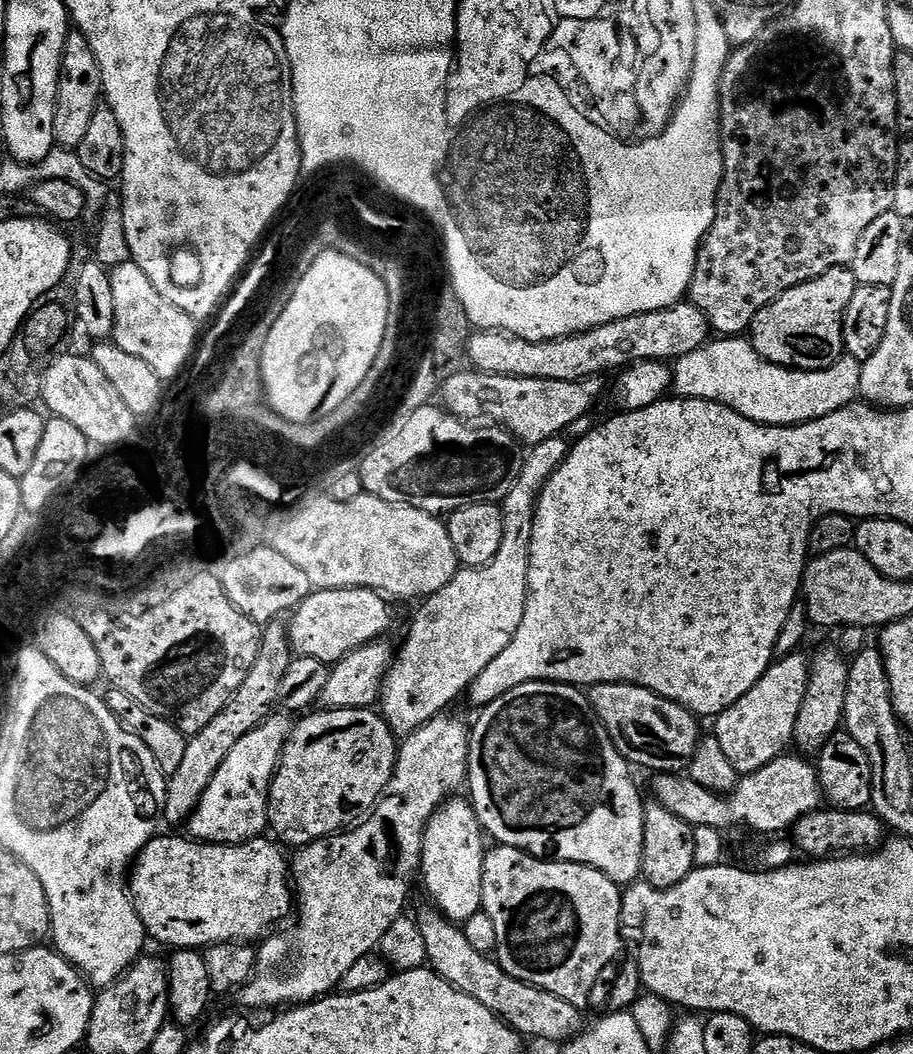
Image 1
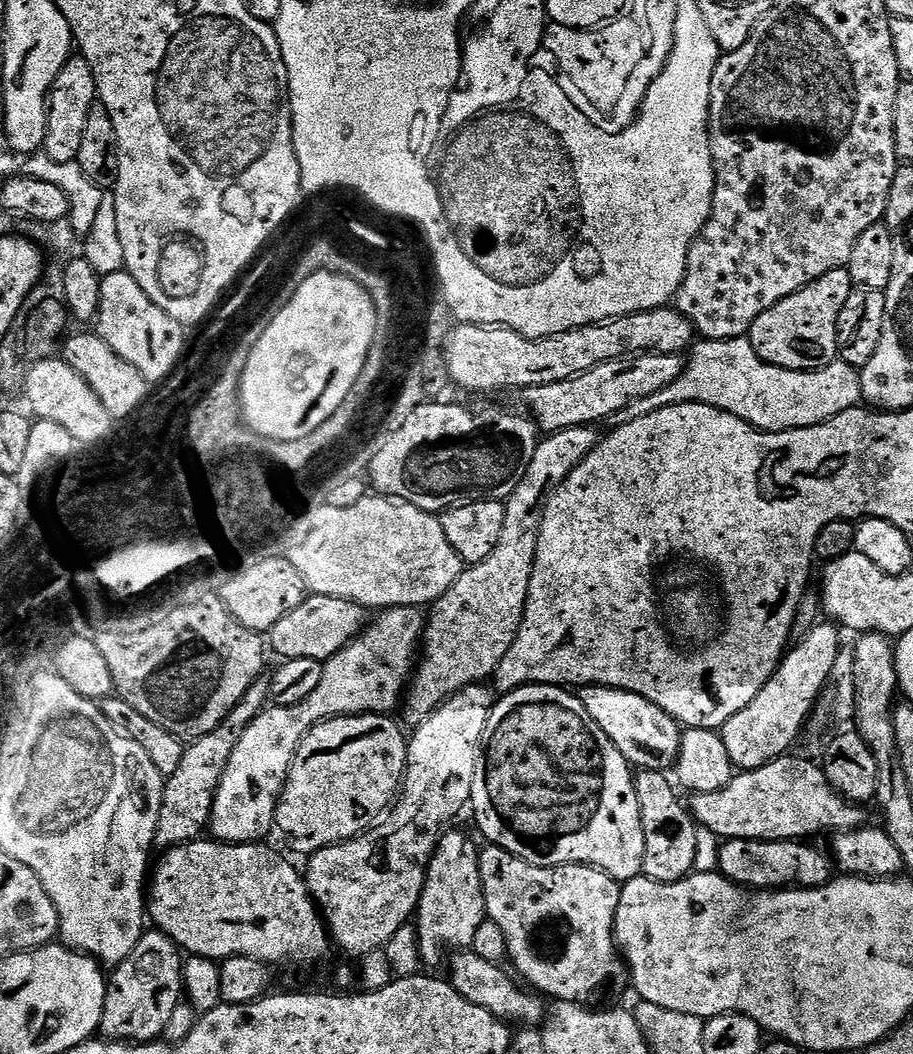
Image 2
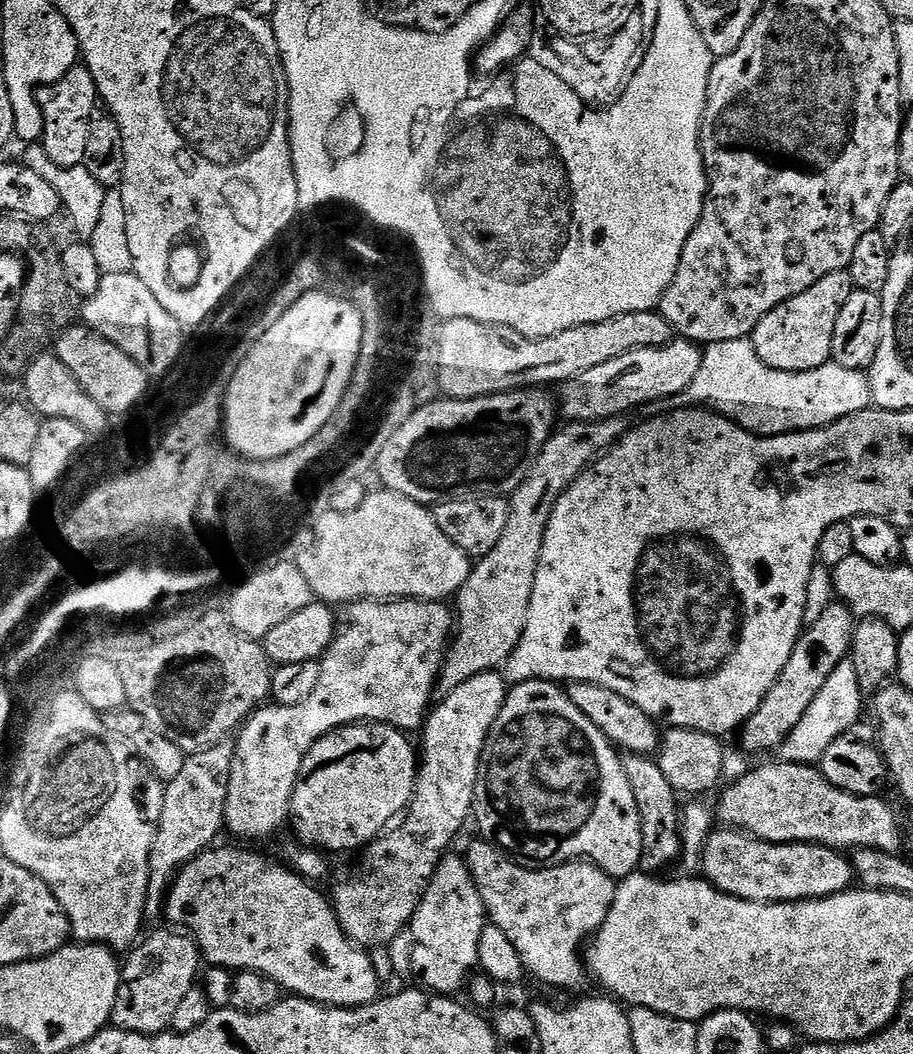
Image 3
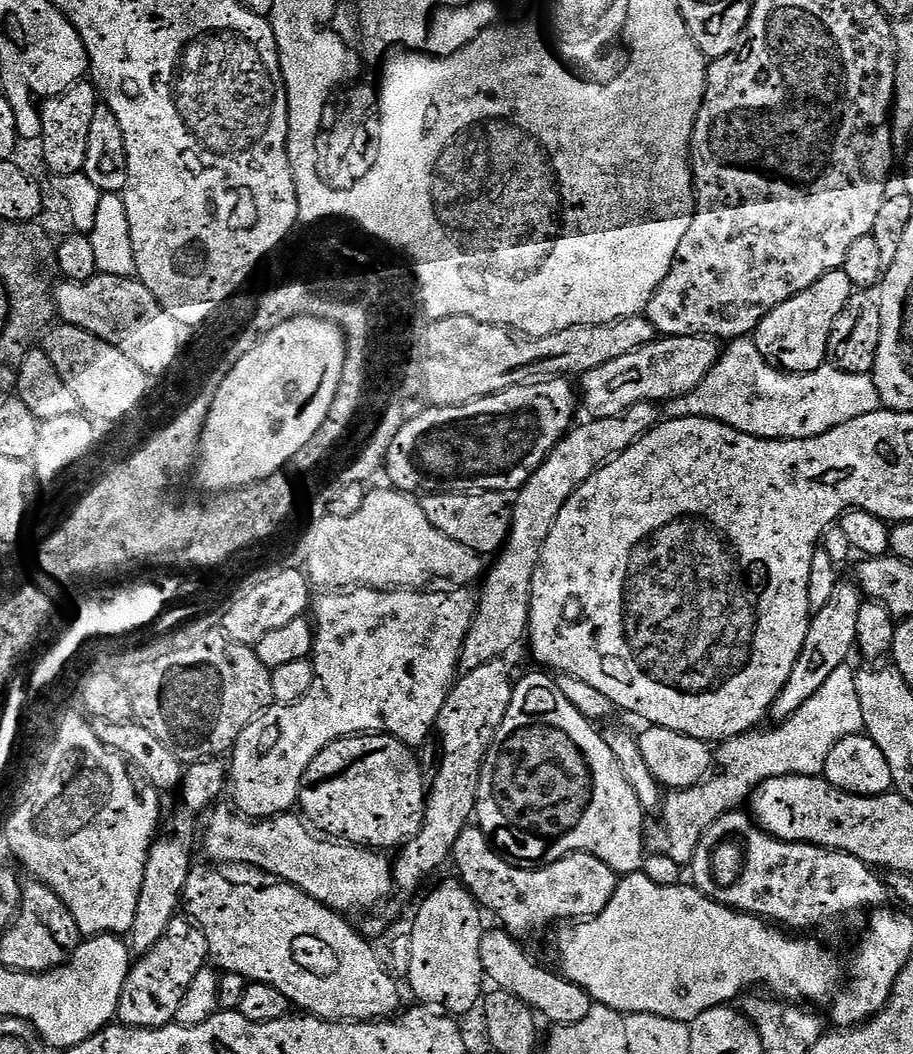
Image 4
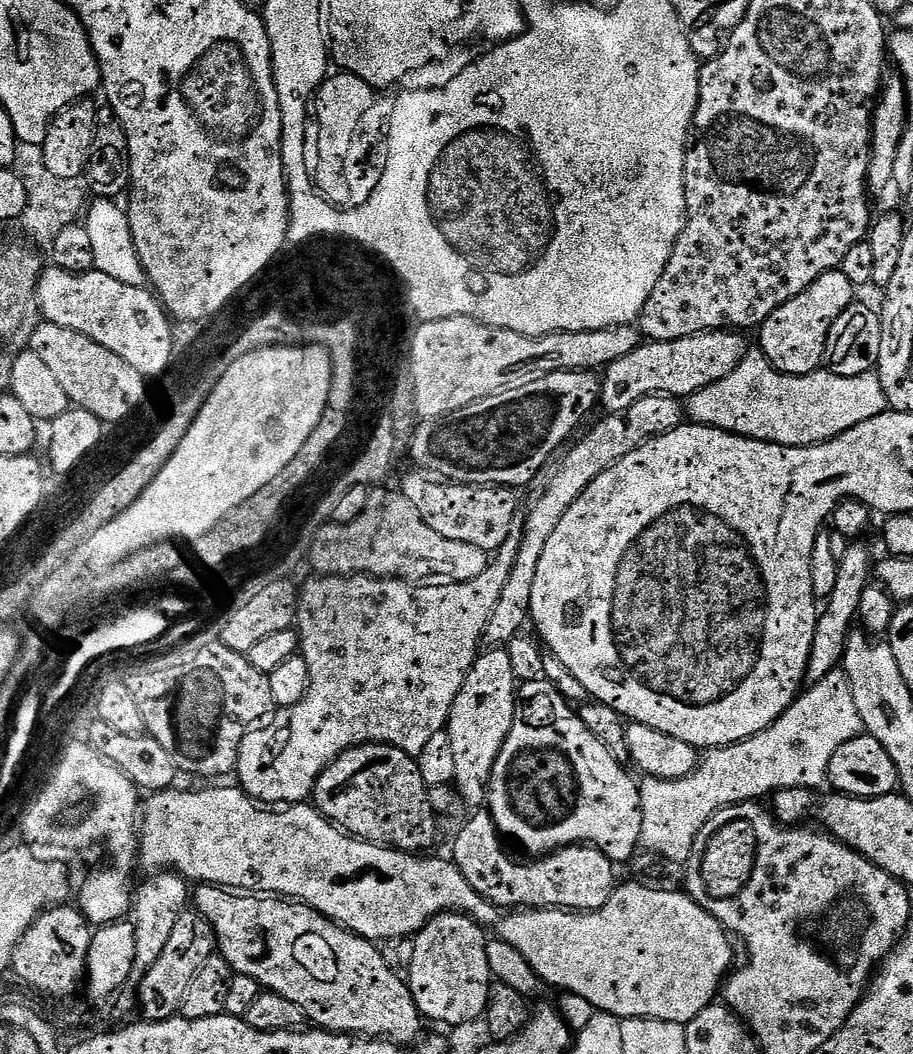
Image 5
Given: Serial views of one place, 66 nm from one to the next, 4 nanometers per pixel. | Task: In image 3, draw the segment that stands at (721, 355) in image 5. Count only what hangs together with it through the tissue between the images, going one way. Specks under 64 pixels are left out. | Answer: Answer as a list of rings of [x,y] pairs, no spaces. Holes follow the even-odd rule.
[[[673,338],[670,343],[661,348],[647,348],[646,350],[634,350],[630,354],[622,354],[622,358],[614,358],[610,362],[602,362],[602,366],[593,366],[586,370],[586,374],[578,374],[576,379],[569,380],[559,389],[560,396],[564,399],[562,404],[562,416],[565,421],[590,422],[591,420],[608,420],[612,416],[624,416],[631,408],[643,409],[649,404],[675,398],[694,382],[698,374],[698,366],[702,366],[704,353],[701,345],[693,344],[691,340]]]

